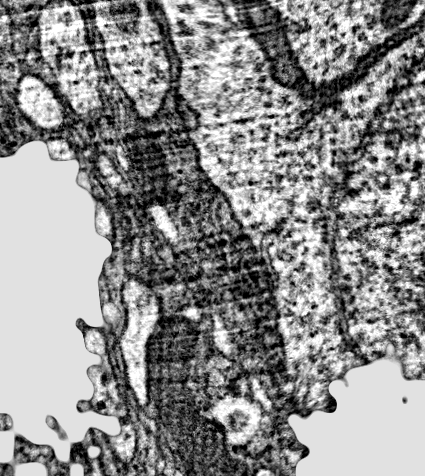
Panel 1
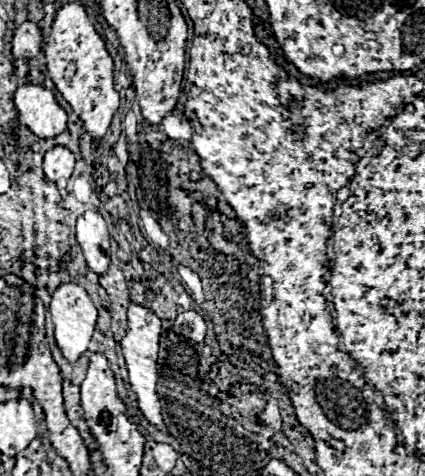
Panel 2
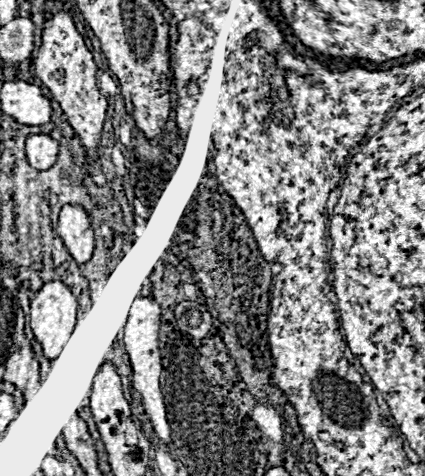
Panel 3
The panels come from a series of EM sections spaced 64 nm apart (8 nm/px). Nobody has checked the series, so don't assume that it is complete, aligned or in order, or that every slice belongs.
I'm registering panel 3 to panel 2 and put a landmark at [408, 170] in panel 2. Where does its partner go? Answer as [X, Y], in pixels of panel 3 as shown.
[399, 172]

